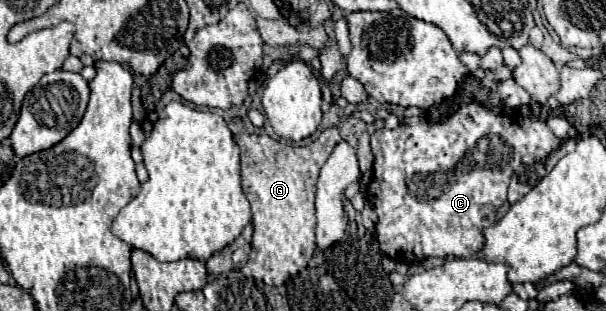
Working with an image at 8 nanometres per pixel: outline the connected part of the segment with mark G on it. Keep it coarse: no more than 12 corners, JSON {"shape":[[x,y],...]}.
{"shape":[[238,134],[254,214],[244,276],[270,286],[314,254],[314,192],[342,140]]}

